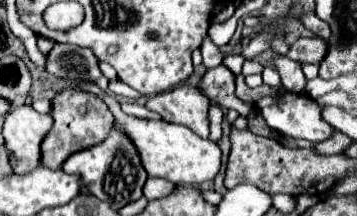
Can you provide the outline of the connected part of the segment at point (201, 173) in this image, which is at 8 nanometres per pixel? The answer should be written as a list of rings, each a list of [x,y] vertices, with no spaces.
[[[81,79],[78,88],[93,93],[106,103],[118,120],[118,128],[128,132],[128,136],[132,136],[132,142],[136,144],[136,148],[140,152],[140,158],[142,158],[142,164],[144,164],[148,176],[158,176],[158,178],[166,178],[174,184],[192,186],[192,184],[202,184],[202,182],[214,180],[214,176],[218,174],[222,150],[212,140],[200,138],[190,128],[180,126],[180,124],[170,124],[164,120],[140,120],[134,116],[128,116],[120,110],[120,104],[113,97],[89,80]]]

